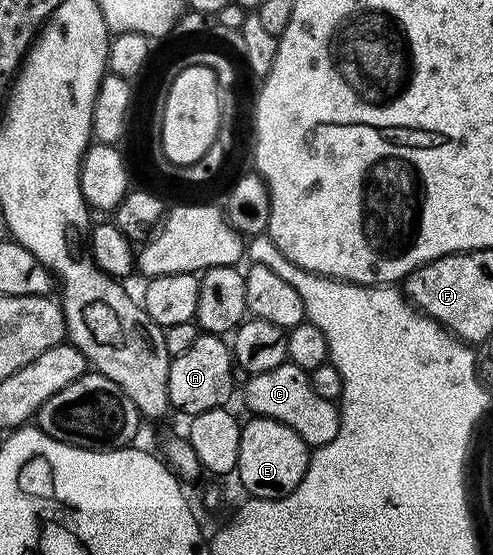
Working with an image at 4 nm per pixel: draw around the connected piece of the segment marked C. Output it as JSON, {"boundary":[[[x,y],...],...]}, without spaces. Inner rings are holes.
{"boundary":[[[285,361],[282,365],[278,365],[278,369],[266,369],[266,373],[248,375],[246,381],[248,384],[244,387],[244,403],[252,410],[253,416],[282,421],[282,425],[290,425],[290,429],[294,429],[294,433],[298,433],[298,437],[302,437],[302,441],[306,441],[306,445],[310,449],[326,445],[330,441],[334,441],[334,437],[338,437],[339,406],[326,401],[326,397],[320,396],[314,390],[309,372],[298,369],[298,365]]]}

